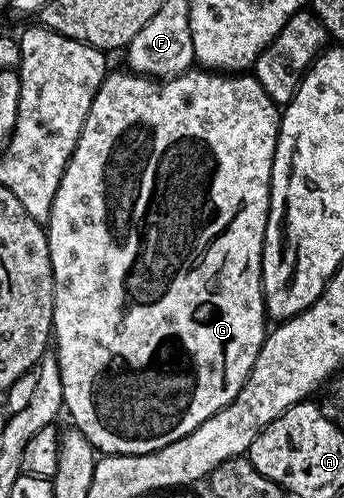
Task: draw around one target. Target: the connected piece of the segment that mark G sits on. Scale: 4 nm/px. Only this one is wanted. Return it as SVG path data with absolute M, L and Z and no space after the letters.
M189 69L161 81L123 70L113 70L105 75L90 105L90 113L86 113L86 125L82 125L80 139L62 173L50 217L46 220L54 281L52 333L54 354L62 373L63 410L66 415L68 411L72 418L71 426L81 431L86 441L90 441L90 445L104 455L154 453L194 433L202 421L214 417L214 413L230 405L248 379L266 334L262 249L272 188L272 162L276 139L280 136L282 114L281 108L268 96L266 89L262 89L252 73Z

